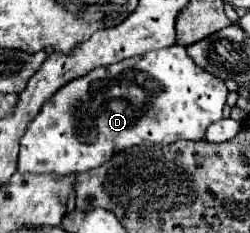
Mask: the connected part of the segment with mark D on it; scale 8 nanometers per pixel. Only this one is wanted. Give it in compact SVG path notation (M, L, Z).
M173 45L157 51L149 51L139 57L123 59L117 65L97 67L89 75L75 79L61 87L41 113L29 123L19 151L19 173L51 173L63 177L69 173L81 173L107 163L115 153L133 145L169 145L177 139L203 139L211 123L223 117L223 105L227 99L227 87L221 79L197 67L187 55L183 45Z

